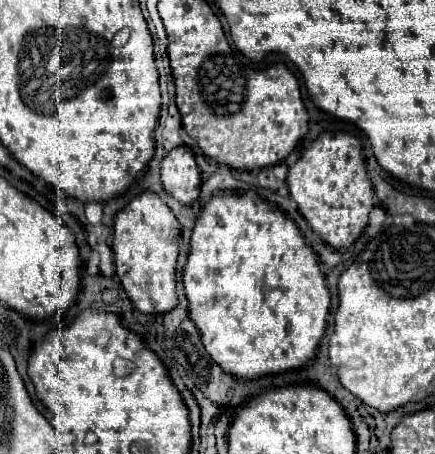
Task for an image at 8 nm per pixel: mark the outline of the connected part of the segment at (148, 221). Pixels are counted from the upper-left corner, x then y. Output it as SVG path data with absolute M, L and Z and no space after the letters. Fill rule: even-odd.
M137 194L113 220L113 256L117 276L133 300L137 310L145 314L163 314L177 304L175 294L175 268L179 256L179 222L171 214L171 208L155 194Z

